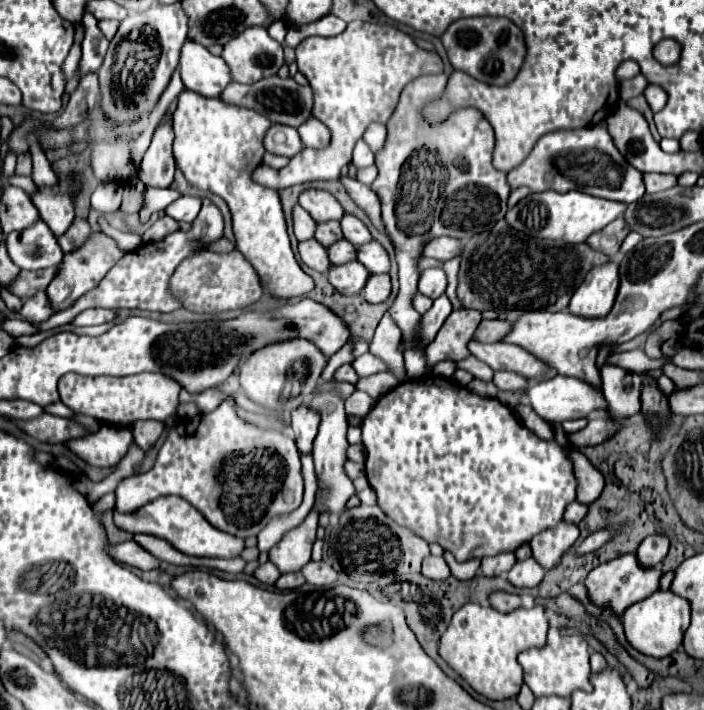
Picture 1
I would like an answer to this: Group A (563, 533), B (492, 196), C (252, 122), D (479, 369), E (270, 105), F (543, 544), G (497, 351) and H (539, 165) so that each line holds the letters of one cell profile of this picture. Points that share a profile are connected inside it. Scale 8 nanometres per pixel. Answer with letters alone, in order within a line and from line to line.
A F
B
C
D
E
G
H

